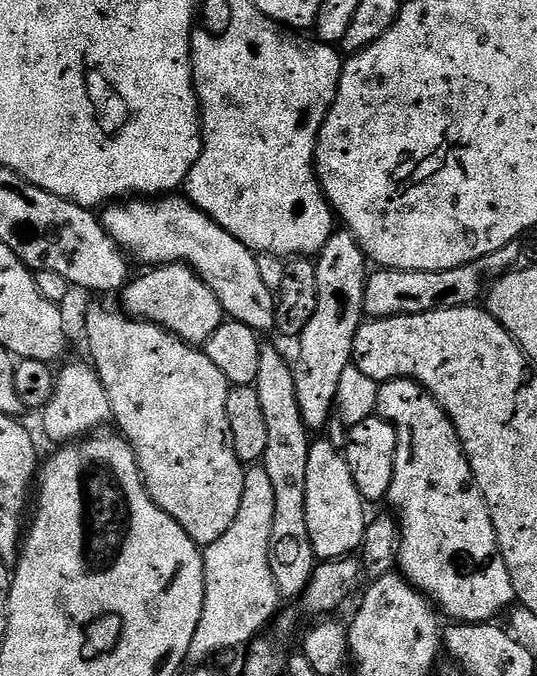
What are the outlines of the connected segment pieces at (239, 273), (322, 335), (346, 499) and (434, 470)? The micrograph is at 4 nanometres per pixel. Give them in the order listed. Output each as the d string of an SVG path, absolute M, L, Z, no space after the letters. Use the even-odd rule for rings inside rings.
M165 194L159 198L128 198L123 202L113 202L103 209L102 223L110 238L133 261L141 260L144 266L161 264L184 264L194 271L208 286L214 290L218 302L224 307L231 319L242 322L253 328L258 334L272 332L276 326L276 297L266 290L262 277L258 274L257 253L251 250L238 238L234 238L218 222L214 222L202 210L192 205L192 201L180 194Z
M347 230L333 231L324 249L315 257L314 263L318 278L318 310L314 310L314 318L306 322L306 330L302 330L302 334L298 337L300 353L297 354L296 360L294 359L294 390L298 394L298 410L302 410L302 422L306 422L310 430L324 428L331 416L333 419L338 382L342 379L342 373L352 364L354 338L366 319L364 291L370 275L368 257L365 256L362 246L358 246L352 233Z
M313 439L312 449L306 458L306 526L310 529L310 542L314 546L317 561L340 560L353 555L363 545L366 527L364 508L366 502L358 494L358 486L354 486L354 474L350 474L343 451L328 440Z
M415 380L383 381L378 390L376 415L381 416L384 420L388 420L394 426L396 437L398 438L398 450L394 458L394 478L390 482L390 490L388 491L386 500L387 503L392 503L393 509L391 508L391 511L398 515L400 526L400 543L396 550L396 564L398 565L399 575L403 576L416 591L427 596L445 617L447 617L446 615L453 616L451 618L453 621L466 624L483 624L495 621L497 619L496 615L499 612L506 611L511 604L514 604L516 591L514 590L514 582L510 578L510 570L502 558L502 550L498 546L498 538L494 530L492 515L486 506L486 498L482 498L482 490L470 470L468 459L464 457L464 447L460 445L460 439L454 430L452 420L442 410L442 406L438 406L436 399L421 384L416 383Z

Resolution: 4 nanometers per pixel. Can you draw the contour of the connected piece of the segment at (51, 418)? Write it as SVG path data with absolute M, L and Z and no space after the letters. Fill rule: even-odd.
M91 363L68 364L56 376L56 385L52 391L52 397L47 406L42 409L44 416L44 432L52 440L57 440L57 445L63 446L69 442L75 442L81 438L87 438L93 434L99 433L103 424L111 425L113 423L112 411L110 410L110 398L106 398L106 390L100 381L100 375Z

